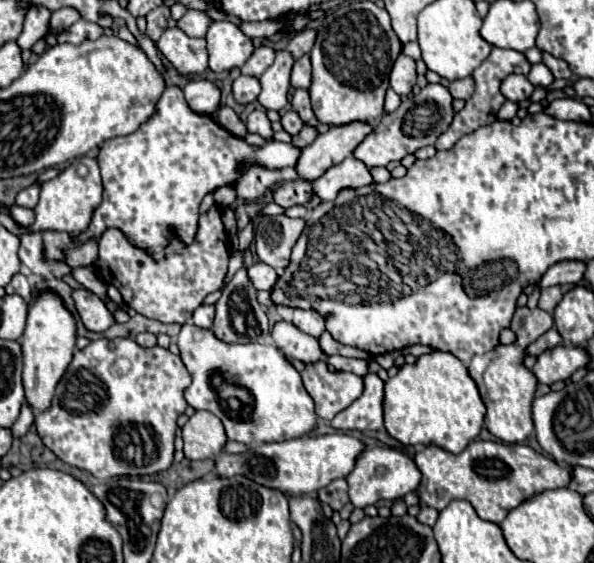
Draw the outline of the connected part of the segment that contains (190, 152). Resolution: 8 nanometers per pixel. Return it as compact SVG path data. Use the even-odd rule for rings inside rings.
M167 87L157 103L157 113L145 125L141 125L137 133L109 139L99 147L97 163L101 167L101 177L103 177L103 203L97 207L91 225L77 237L71 237L59 231L45 231L43 233L45 259L65 261L67 249L79 247L91 239L99 241L107 229L119 229L133 247L143 249L149 257L153 257L155 261L161 261L173 237L185 245L193 243L199 227L199 205L207 193L215 193L215 189L225 185L235 187L239 177L249 167L265 167L271 171L293 167L297 163L299 153L301 149L293 147L291 143L279 143L279 141L265 143L263 147L249 145L245 139L229 133L211 115L199 115L193 109L189 109L183 97L183 91L179 87Z

